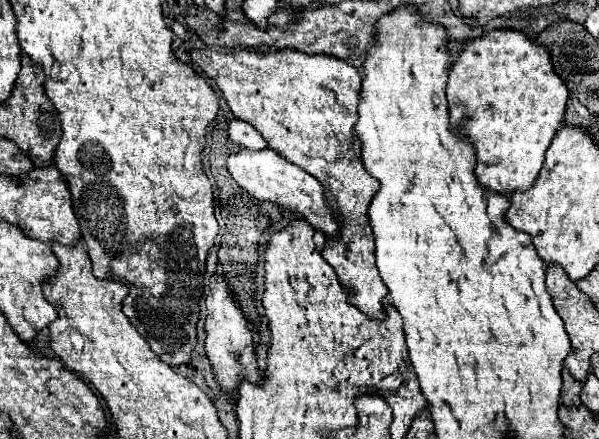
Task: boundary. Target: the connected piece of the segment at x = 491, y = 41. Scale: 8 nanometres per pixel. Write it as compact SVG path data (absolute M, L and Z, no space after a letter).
M496 29L466 43L448 75L448 107L452 131L470 141L476 151L474 173L480 187L502 195L526 191L532 187L542 169L546 149L564 123L566 99L568 89L554 73L546 47L538 43L534 45L534 41L524 33Z

